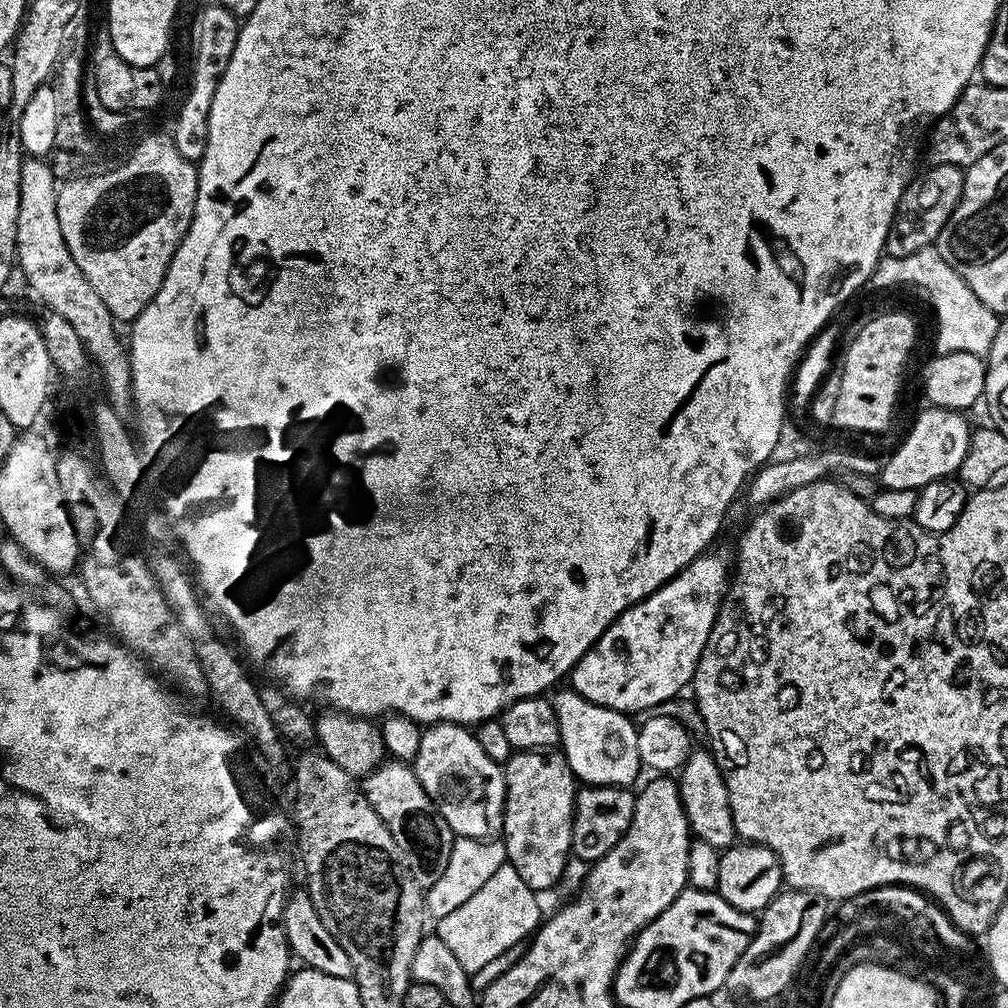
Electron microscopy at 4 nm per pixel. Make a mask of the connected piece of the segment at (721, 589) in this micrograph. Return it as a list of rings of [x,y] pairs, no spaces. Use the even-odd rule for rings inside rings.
[[[705,550],[645,600],[628,608],[592,643],[592,649],[573,666],[571,691],[603,708],[631,714],[648,706],[659,709],[684,687],[693,683],[696,663],[710,638],[710,630],[720,612],[720,602],[730,583],[730,560],[720,552]]]

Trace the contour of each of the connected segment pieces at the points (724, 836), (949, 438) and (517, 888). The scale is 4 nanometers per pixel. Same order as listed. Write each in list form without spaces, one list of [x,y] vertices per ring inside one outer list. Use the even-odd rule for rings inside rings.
[[[693,751],[678,772],[680,801],[688,819],[691,835],[702,842],[710,842],[717,850],[731,848],[737,843],[736,827],[732,817],[730,798],[726,790],[726,782],[722,778],[716,759],[711,751]]]
[[[925,407],[925,412],[912,424],[908,437],[896,448],[896,453],[883,461],[878,479],[890,490],[922,489],[930,482],[959,473],[962,458],[966,458],[973,429],[968,428],[967,415],[951,408]]]
[[[505,863],[469,900],[447,916],[437,919],[434,932],[453,951],[462,968],[474,976],[506,950],[535,933],[544,918],[538,900],[537,893],[519,877],[518,870],[512,864]]]

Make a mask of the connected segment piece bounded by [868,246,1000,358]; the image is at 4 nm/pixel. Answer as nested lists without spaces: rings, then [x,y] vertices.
[[[934,246],[904,256],[883,255],[876,264],[875,270],[872,271],[868,284],[870,288],[873,287],[876,290],[902,284],[924,287],[928,292],[938,322],[935,349],[938,354],[966,352],[982,358],[987,355],[993,344],[1000,321],[999,315],[990,310],[970,290],[965,280],[942,258]]]

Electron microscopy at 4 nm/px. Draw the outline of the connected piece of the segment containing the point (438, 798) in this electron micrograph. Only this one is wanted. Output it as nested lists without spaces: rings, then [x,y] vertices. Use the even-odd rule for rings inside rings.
[[[434,724],[420,733],[420,745],[414,761],[414,771],[422,790],[434,802],[438,814],[446,818],[457,837],[491,841],[504,831],[504,770],[486,758],[476,736],[463,724]]]

